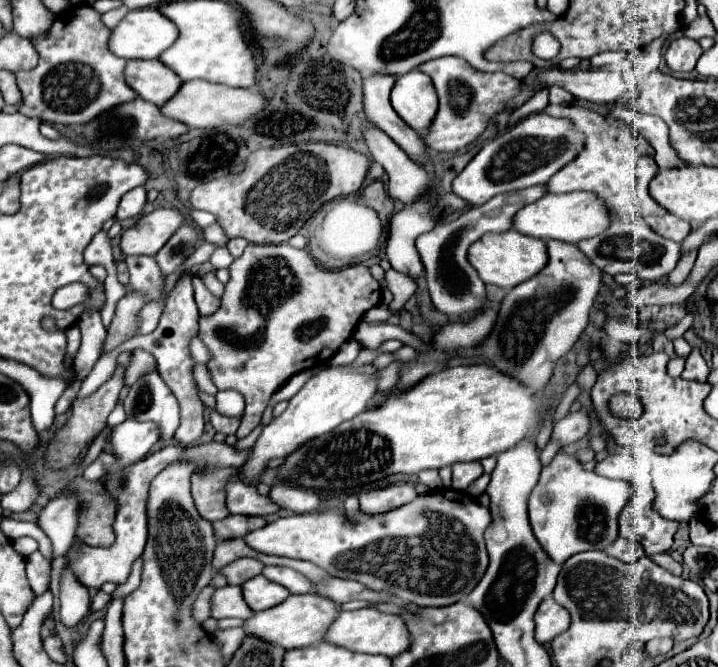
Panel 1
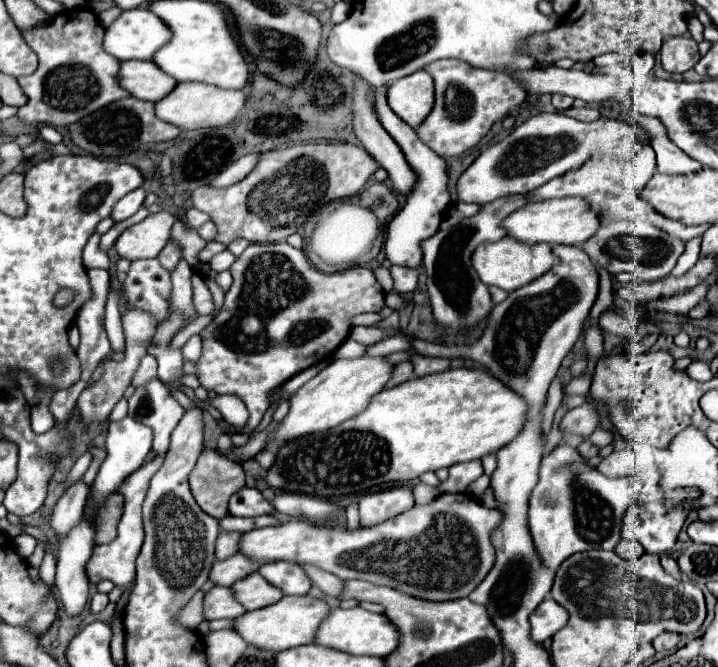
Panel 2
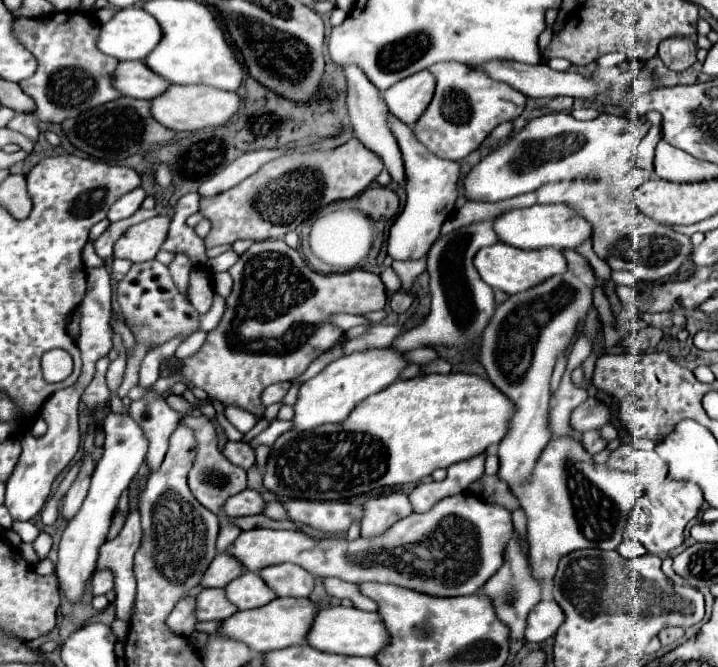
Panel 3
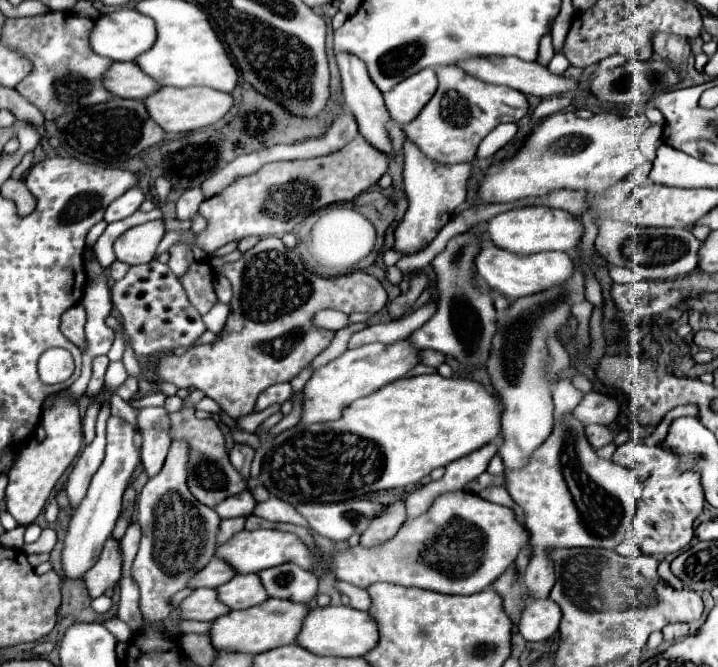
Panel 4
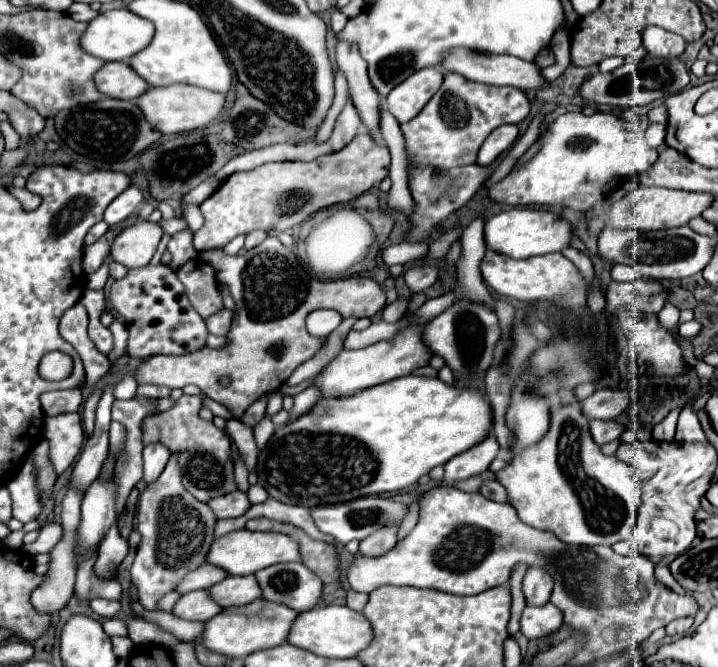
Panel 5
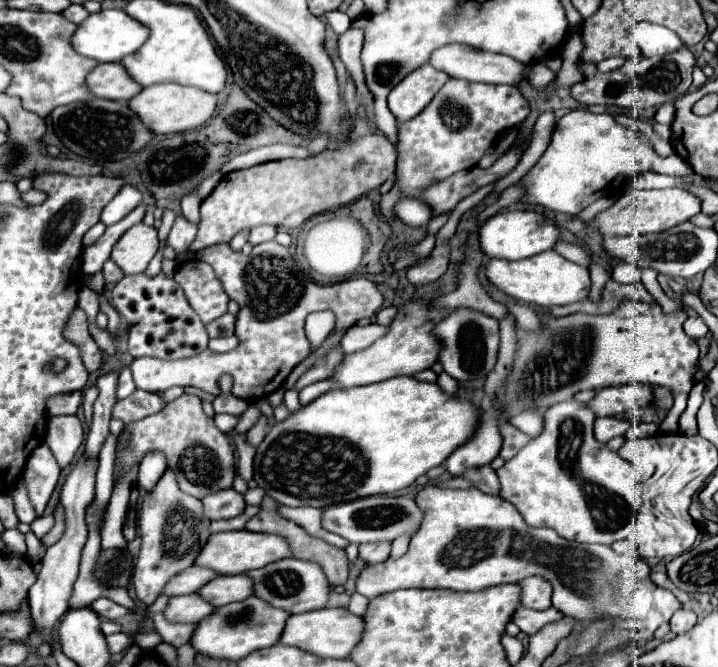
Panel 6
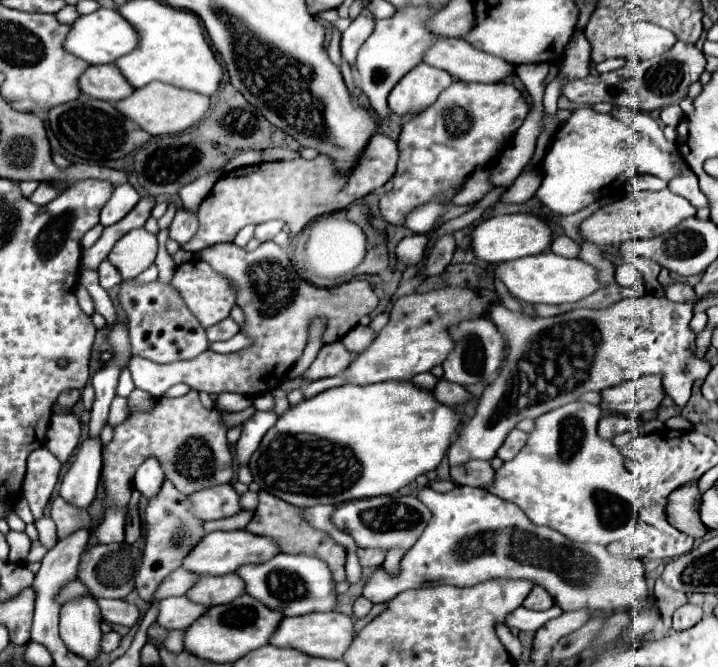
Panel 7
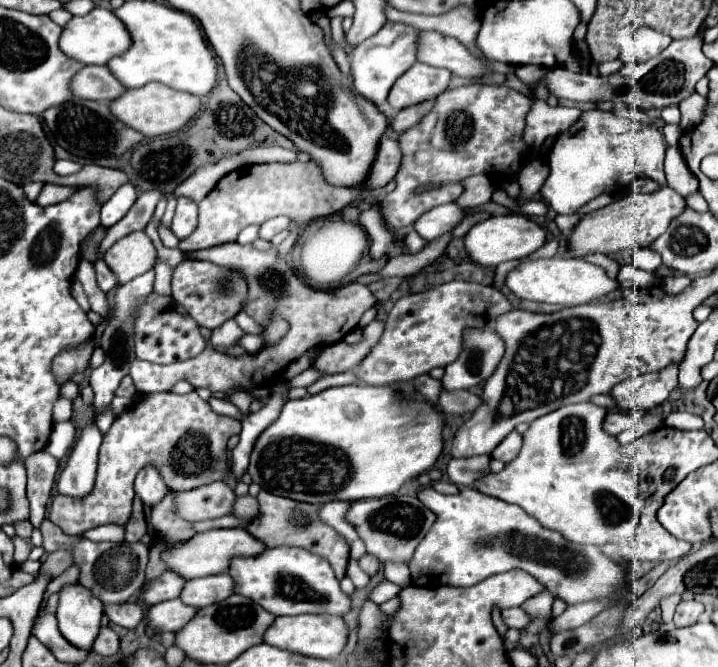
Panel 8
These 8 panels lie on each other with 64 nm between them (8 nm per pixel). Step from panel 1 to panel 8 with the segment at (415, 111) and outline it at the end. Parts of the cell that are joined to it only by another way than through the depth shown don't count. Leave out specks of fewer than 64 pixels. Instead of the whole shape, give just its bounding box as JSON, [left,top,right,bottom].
[388,62,452,110]

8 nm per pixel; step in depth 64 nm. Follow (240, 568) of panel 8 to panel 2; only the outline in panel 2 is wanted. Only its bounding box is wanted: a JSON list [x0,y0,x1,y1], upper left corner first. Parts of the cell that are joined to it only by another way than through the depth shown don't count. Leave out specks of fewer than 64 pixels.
[262,562,312,596]

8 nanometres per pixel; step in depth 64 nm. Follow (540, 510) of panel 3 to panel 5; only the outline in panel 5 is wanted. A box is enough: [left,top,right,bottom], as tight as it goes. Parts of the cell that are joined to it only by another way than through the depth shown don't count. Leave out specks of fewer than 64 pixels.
[496,404,642,606]

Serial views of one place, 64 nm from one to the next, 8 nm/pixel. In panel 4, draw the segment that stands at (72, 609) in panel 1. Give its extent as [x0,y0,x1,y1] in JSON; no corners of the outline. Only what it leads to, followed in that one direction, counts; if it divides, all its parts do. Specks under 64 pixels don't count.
[62,416,140,580]

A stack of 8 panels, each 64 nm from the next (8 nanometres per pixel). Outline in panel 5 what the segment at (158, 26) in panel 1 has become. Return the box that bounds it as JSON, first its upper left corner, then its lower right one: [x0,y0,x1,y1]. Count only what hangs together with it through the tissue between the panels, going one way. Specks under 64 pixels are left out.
[82,8,154,62]

